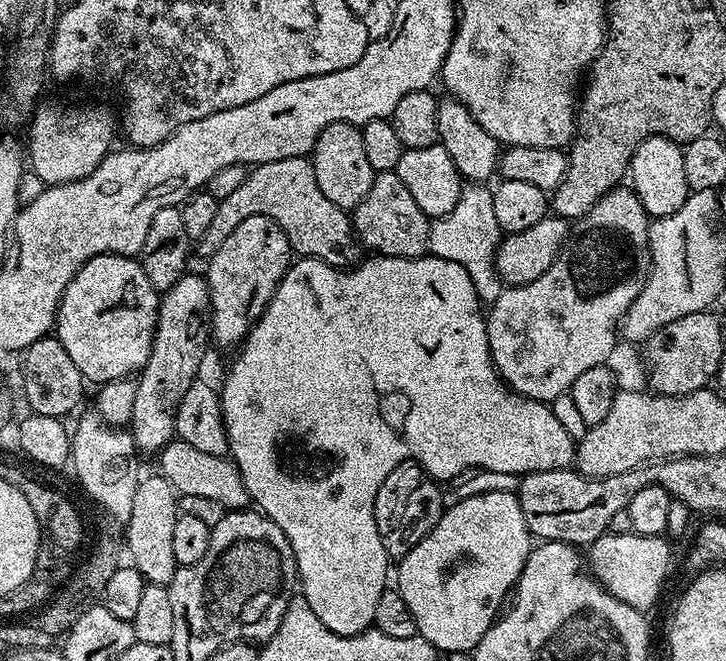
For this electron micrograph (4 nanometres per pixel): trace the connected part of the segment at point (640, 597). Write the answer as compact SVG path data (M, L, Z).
M633 531L599 536L587 549L588 556L586 552L587 561L589 558L592 562L591 575L598 576L597 583L612 596L626 602L626 606L649 610L655 606L663 590L668 567L672 564L672 548L667 542L664 536L638 536Z

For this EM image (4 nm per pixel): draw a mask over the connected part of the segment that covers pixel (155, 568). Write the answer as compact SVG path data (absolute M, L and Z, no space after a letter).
M145 475L138 490L134 490L134 506L130 509L130 518L123 529L123 543L131 567L138 569L149 584L171 584L177 570L174 558L174 522L178 515L178 493L165 476Z

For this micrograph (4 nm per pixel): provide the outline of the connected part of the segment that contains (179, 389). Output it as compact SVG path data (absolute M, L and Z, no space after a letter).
M185 274L160 296L152 353L136 380L134 414L130 421L132 437L141 453L159 453L176 436L178 402L182 402L182 394L201 375L204 347L210 344L211 323L212 299L203 275Z

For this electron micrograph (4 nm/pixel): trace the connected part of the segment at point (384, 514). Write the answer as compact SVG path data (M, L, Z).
M405 462L394 470L382 482L378 490L378 498L374 502L374 518L378 526L378 534L384 543L384 551L389 557L405 556L434 526L446 507L446 500L440 497L441 485L424 471L424 465Z

